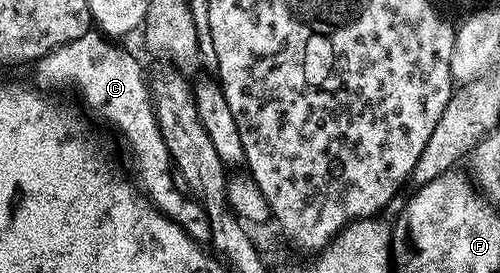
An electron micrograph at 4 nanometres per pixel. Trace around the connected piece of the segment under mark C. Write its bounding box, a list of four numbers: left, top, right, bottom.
[35,31,209,241]

